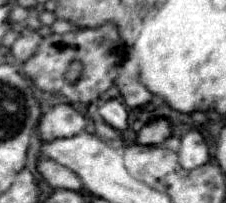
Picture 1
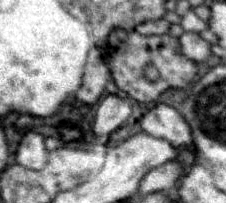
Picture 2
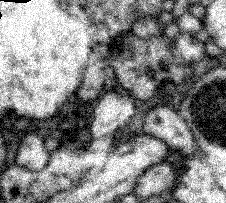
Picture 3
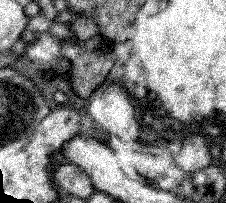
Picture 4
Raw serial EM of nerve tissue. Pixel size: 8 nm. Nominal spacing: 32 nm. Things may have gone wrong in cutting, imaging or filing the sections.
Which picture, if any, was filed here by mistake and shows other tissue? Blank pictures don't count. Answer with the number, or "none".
none

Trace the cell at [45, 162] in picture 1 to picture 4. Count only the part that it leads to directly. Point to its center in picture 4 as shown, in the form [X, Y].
[71, 180]

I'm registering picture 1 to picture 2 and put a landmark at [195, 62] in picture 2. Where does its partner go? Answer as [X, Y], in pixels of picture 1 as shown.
[30, 62]

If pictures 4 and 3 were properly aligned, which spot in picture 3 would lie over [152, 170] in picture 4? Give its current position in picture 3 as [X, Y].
[73, 170]

